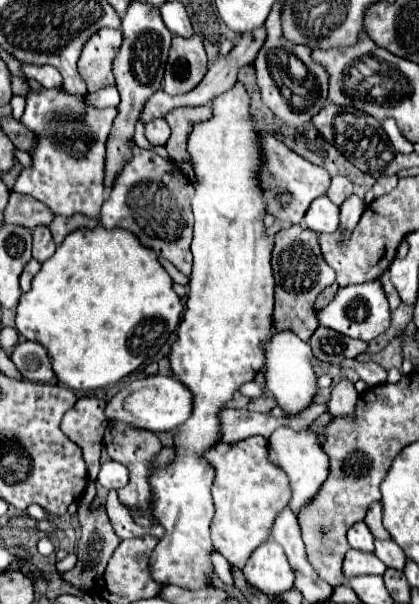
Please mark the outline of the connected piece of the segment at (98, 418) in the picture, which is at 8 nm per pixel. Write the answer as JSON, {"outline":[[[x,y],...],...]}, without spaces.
{"outline":[[[83,396],[77,404],[63,416],[61,430],[83,450],[83,458],[89,468],[89,480],[95,482],[99,474],[99,454],[101,442],[107,428],[105,400]]]}

